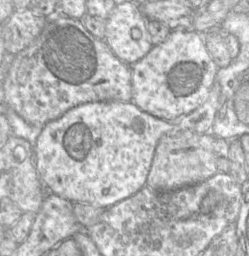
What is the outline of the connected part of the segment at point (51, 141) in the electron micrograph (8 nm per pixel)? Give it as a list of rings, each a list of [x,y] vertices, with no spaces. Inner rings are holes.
[[[215,80],[207,100],[187,115],[173,120],[162,120],[143,110],[133,101],[118,100],[88,102],[66,111],[58,119],[47,122],[37,138],[35,167],[44,186],[52,193],[73,203],[88,203],[107,209],[137,193],[147,184],[157,144],[167,133],[191,130],[210,133],[217,111],[221,87]]]

